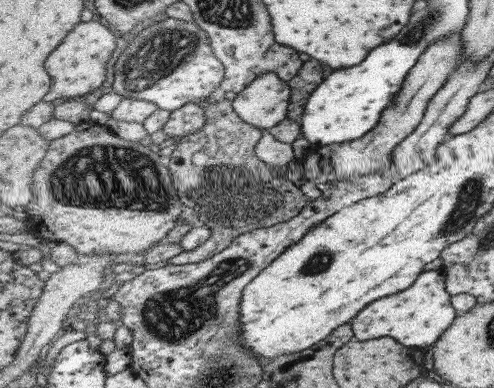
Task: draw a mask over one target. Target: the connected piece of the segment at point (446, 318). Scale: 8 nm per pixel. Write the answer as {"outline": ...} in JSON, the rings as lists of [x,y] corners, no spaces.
{"outline":[[[437,271],[422,272],[418,281],[406,289],[406,293],[398,293],[394,297],[384,297],[382,301],[374,301],[368,305],[354,321],[354,333],[360,341],[378,339],[378,337],[394,337],[406,347],[434,346],[452,326],[456,319],[456,309],[452,305],[452,297],[446,291],[446,275]]]}

